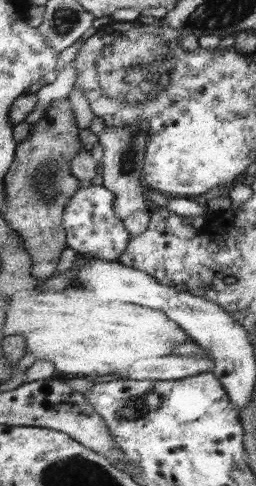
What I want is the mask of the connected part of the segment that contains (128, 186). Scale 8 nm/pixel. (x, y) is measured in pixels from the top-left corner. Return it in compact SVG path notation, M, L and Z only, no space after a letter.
M141 121L128 124L128 126L118 126L118 128L105 127L104 132L98 135L99 142L104 148L104 155L100 160L100 174L104 187L114 193L114 213L118 219L124 220L126 216L148 208L144 203L147 196L140 182L146 143L148 143L148 131L150 131L148 122Z

